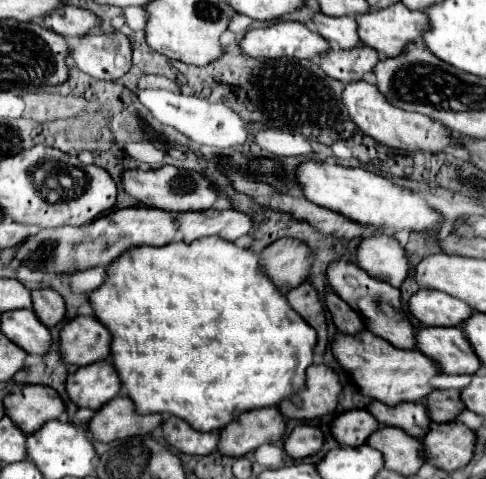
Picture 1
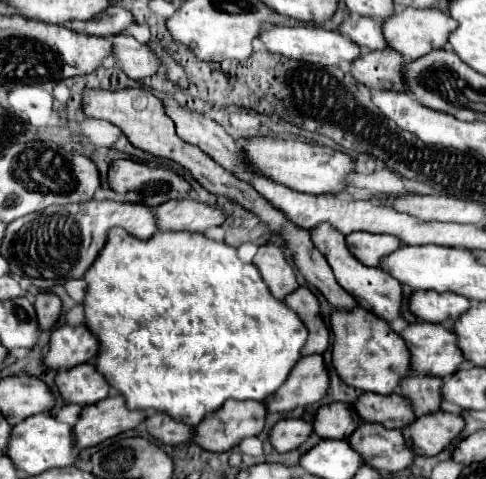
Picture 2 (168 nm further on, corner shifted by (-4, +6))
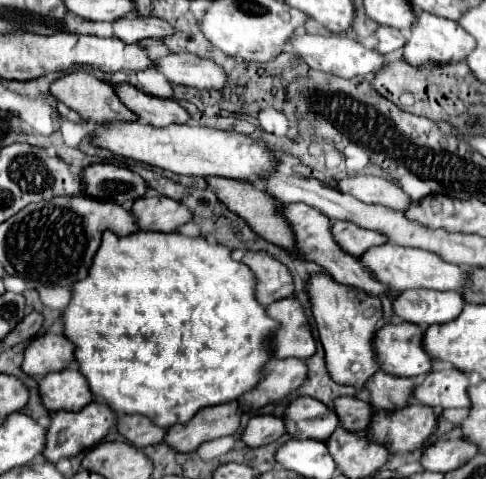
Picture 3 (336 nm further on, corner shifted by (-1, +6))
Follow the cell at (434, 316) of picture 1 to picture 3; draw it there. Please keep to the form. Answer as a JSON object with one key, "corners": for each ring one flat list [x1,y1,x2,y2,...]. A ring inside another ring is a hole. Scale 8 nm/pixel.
{"corners":[[405,290,393,302,393,310,399,318,431,326,451,322,461,314,465,300,461,292,437,292,437,290]]}

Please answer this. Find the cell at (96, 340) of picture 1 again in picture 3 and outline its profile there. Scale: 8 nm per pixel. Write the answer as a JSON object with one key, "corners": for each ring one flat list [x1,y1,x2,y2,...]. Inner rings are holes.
{"corners":[[43,334,25,348,21,370,33,378,65,370,75,362,75,344,63,334]]}

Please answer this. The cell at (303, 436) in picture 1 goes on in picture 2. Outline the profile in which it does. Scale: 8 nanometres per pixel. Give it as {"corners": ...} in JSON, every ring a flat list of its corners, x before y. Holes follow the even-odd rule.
{"corners":[[282,418,272,426,268,440,274,446,274,450,288,452,288,450,300,446,310,434,312,434,312,424,308,424,304,420]]}

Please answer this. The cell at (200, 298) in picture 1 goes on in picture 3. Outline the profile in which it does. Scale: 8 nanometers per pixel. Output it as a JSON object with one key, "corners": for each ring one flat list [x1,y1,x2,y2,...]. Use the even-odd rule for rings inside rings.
{"corners":[[105,230,103,242,93,258,87,278,73,284,73,298,63,312,63,320,65,320,65,336,75,344,75,360,79,362,79,370,87,378,91,392,95,396,105,398,105,402,113,406,113,410,121,414,145,414,163,428,169,428,177,422,185,424,189,422,189,418,193,418,193,414,197,414,197,410,237,400,241,398,241,394,247,394,249,390,253,390,253,386,261,382,259,378,263,378,265,366,273,360,271,342,275,338,275,332,281,328,279,322,269,318,269,314,265,314,265,308,257,302,255,276,243,262,237,262,231,258,231,250,227,246,209,242,207,238,201,238,201,236,191,238,179,232,177,234,175,232,145,234,143,230,129,236,117,236,111,230]]}

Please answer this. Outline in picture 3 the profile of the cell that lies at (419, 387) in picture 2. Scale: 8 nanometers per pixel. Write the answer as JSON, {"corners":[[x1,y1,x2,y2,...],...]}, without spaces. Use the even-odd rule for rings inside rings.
{"corners":[[377,372,365,388,371,392,371,404,375,410,401,410,409,406,409,400,413,398,415,382,411,378,401,378,401,376,391,376,387,372]]}

